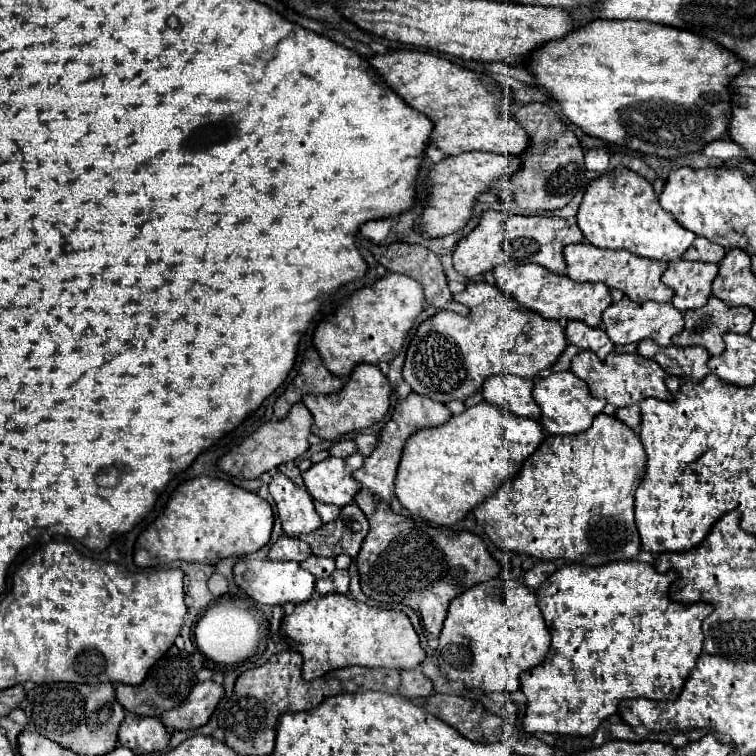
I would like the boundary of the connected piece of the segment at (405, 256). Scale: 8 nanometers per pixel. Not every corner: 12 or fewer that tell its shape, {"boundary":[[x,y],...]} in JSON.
{"boundary":[[410,243],[372,245],[388,271],[416,279],[436,309],[468,315],[448,289],[442,263]]}

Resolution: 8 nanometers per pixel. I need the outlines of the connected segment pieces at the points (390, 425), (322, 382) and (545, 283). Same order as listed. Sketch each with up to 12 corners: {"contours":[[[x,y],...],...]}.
{"contours":[[[414,391],[398,401],[376,449],[354,471],[362,489],[394,501],[406,439],[446,423],[444,403]],[[316,349],[304,353],[304,363],[292,383],[274,403],[282,419],[304,393],[324,395],[342,389]],[[500,265],[495,285],[544,319],[598,327],[604,283],[546,267]]]}

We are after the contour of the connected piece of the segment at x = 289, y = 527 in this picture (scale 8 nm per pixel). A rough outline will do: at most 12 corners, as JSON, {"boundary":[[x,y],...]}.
{"boundary":[[286,475],[272,477],[270,495],[286,535],[322,527],[310,493]]}

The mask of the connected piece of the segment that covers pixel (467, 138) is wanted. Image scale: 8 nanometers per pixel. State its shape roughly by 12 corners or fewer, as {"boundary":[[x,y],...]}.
{"boundary":[[428,51],[368,63],[444,155],[520,155],[502,89]]}

